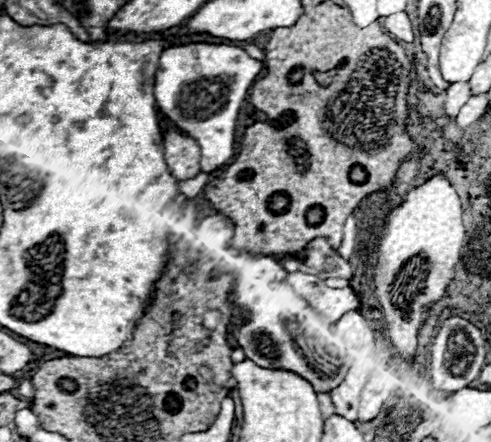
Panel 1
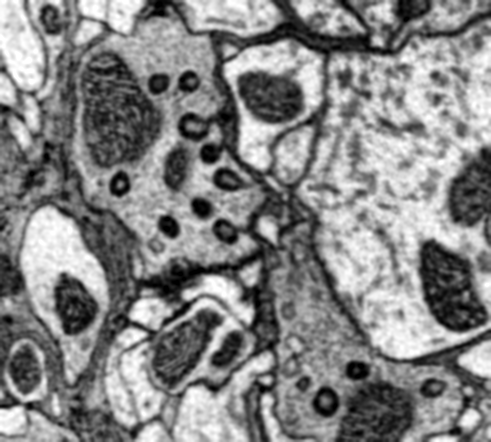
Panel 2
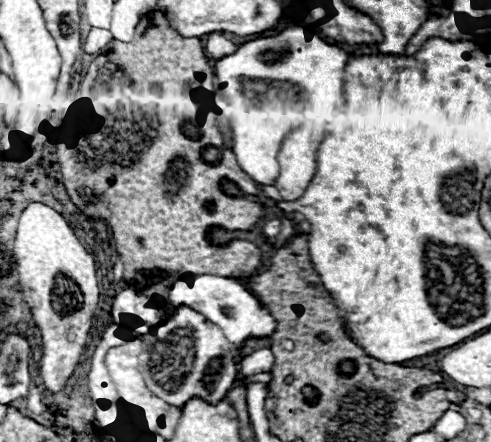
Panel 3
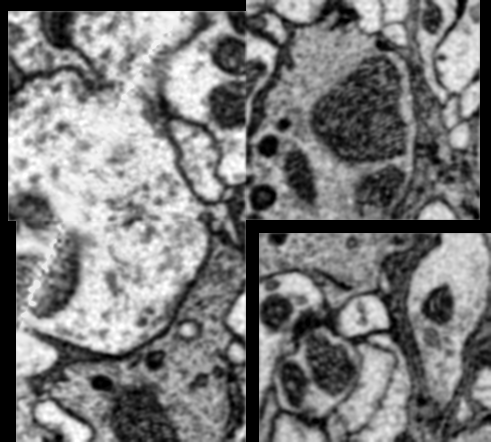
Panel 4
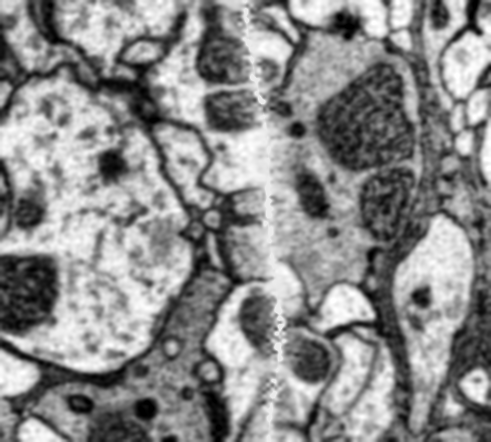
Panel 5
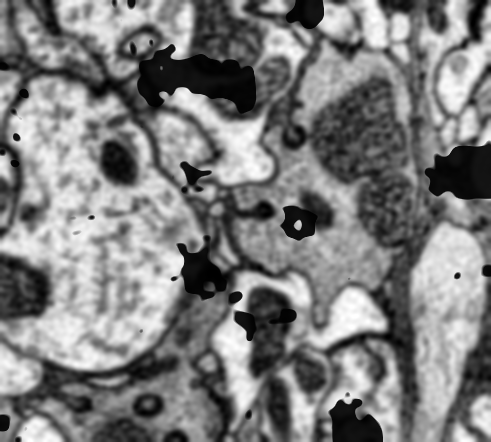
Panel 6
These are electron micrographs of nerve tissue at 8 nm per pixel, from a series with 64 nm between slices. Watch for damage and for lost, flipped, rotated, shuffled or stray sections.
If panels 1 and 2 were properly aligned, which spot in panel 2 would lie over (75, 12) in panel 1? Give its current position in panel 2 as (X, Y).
(400, 15)

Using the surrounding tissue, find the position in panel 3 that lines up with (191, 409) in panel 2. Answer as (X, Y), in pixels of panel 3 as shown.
(190, 415)

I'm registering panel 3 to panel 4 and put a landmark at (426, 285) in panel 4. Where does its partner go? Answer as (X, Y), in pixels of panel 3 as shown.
(77, 277)

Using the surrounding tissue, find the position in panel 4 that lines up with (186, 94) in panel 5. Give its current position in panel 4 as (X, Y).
(198, 89)

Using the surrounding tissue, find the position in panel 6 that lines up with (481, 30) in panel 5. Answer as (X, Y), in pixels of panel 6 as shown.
(477, 39)

